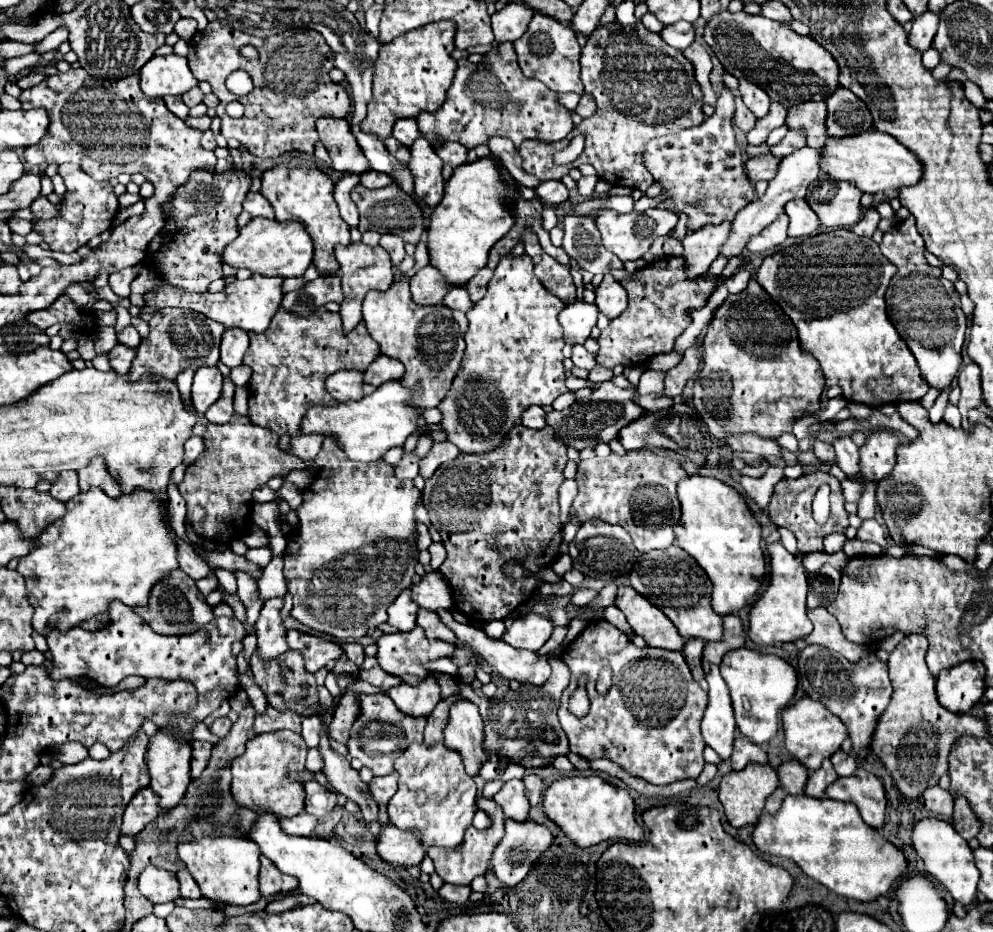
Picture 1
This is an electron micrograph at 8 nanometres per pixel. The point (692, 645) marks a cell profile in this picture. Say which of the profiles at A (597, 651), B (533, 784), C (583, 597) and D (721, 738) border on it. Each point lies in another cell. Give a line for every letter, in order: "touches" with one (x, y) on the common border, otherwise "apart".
A: touches (691, 672)
B: apart
C: apart
D: touches (706, 681)

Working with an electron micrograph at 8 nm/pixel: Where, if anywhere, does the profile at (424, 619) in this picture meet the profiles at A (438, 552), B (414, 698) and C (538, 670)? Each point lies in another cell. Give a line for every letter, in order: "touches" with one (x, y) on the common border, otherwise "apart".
A: apart
B: apart
C: touches (446, 626)

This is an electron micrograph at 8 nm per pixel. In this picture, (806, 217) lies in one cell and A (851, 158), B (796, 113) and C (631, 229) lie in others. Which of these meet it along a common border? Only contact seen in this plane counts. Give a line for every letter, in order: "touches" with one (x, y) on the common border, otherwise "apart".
A: apart
B: apart
C: apart

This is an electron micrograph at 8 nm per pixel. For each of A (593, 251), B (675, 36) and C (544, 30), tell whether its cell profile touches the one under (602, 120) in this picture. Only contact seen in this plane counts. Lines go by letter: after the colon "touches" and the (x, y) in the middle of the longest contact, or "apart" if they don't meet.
A: apart
B: touches (669, 43)
C: touches (580, 71)

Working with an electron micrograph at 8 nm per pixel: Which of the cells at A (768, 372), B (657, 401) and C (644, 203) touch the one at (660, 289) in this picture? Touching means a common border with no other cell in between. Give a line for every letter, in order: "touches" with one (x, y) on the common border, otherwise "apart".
A: touches (691, 315)
B: apart
C: apart

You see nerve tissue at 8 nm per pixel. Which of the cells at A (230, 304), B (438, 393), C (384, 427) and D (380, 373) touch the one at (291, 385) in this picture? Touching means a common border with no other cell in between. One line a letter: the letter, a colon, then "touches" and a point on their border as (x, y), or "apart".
A: touches (267, 326)
B: touches (372, 337)
C: touches (306, 413)
D: touches (371, 362)

